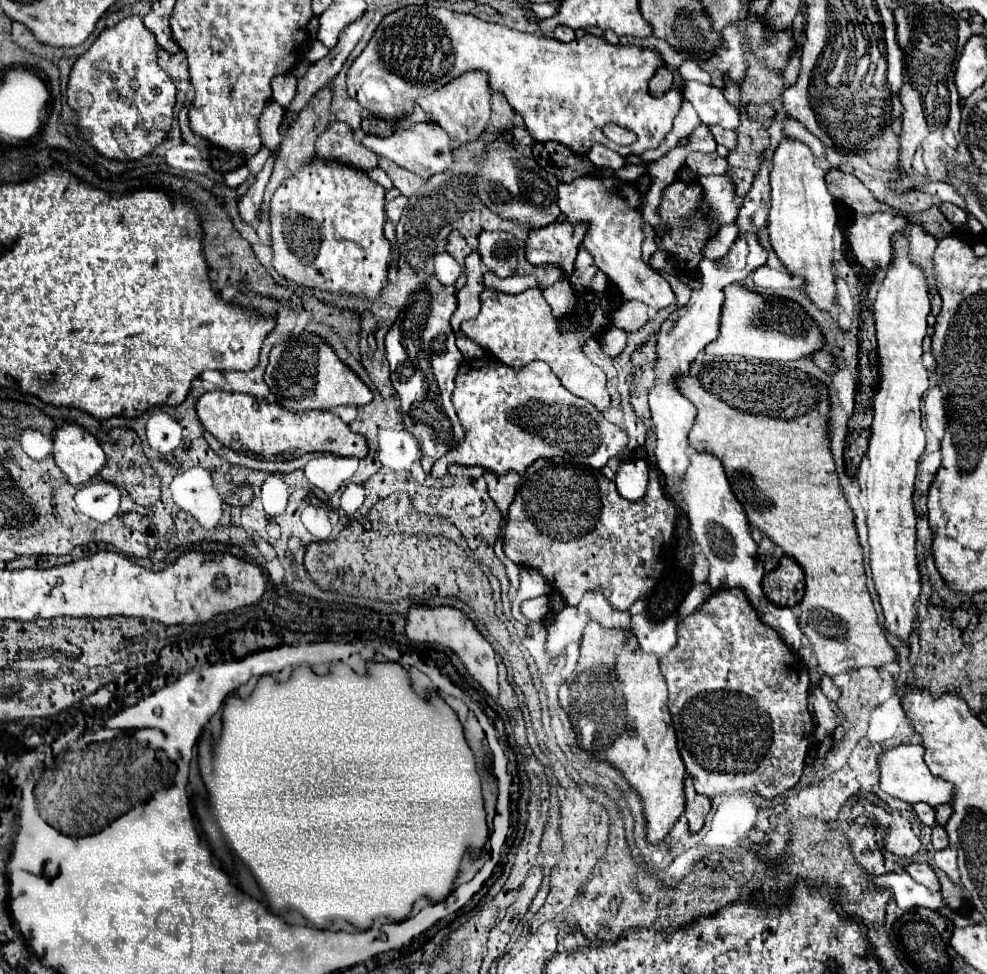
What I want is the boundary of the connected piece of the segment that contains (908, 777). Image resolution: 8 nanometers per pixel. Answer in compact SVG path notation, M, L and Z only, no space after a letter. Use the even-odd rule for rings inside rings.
M901 744L891 750L883 750L879 754L879 786L889 796L909 804L925 802L929 806L937 806L937 804L947 804L953 796L951 784L945 780L937 780L925 766L921 744Z

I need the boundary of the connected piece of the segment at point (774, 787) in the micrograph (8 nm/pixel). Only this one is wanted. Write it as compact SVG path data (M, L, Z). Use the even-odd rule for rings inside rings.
M719 590L679 624L677 644L659 662L669 688L669 712L677 734L677 748L693 778L695 792L713 798L727 792L757 792L773 800L791 790L803 772L805 750L813 736L807 710L809 674L773 628L759 622L741 590Z

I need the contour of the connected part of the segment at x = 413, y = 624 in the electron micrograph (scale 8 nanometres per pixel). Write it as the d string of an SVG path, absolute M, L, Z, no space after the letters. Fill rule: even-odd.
M411 606L409 614L407 614L405 632L407 632L407 638L413 642L429 642L429 644L437 644L437 646L443 646L443 648L449 648L451 652L455 652L459 656L459 660L463 662L463 666L467 668L467 672L473 676L473 680L477 680L493 700L499 698L495 652L489 646L489 642L481 636L481 632L475 628L475 624L463 612L459 612L455 608L447 608L447 606L441 606L441 608Z

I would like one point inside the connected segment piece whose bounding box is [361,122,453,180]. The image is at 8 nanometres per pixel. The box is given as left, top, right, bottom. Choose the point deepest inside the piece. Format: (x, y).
(424, 149)

